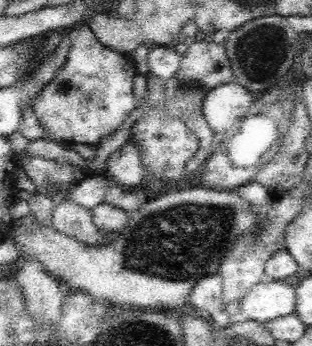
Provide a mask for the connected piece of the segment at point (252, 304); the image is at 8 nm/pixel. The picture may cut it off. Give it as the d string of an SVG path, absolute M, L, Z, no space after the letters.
M260 280L241 300L240 319L265 324L295 314L295 281Z

